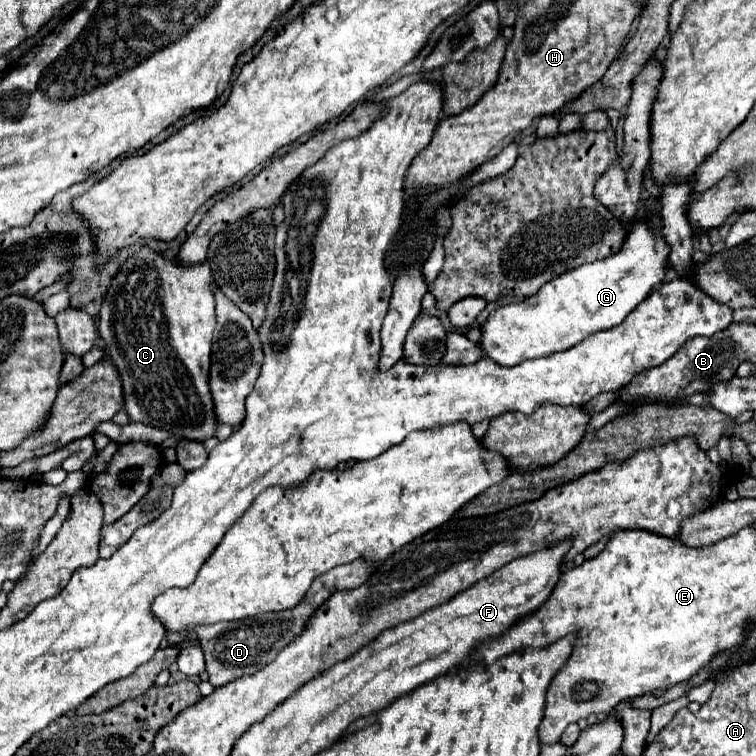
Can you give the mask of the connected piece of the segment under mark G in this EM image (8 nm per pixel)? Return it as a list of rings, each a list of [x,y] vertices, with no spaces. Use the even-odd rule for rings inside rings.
[[[659,201],[647,207],[645,219],[647,223],[637,221],[631,227],[619,253],[567,271],[545,283],[537,295],[493,311],[481,325],[479,347],[483,355],[501,367],[513,367],[527,359],[565,351],[595,331],[619,325],[663,281],[669,263],[669,245],[661,235]]]

